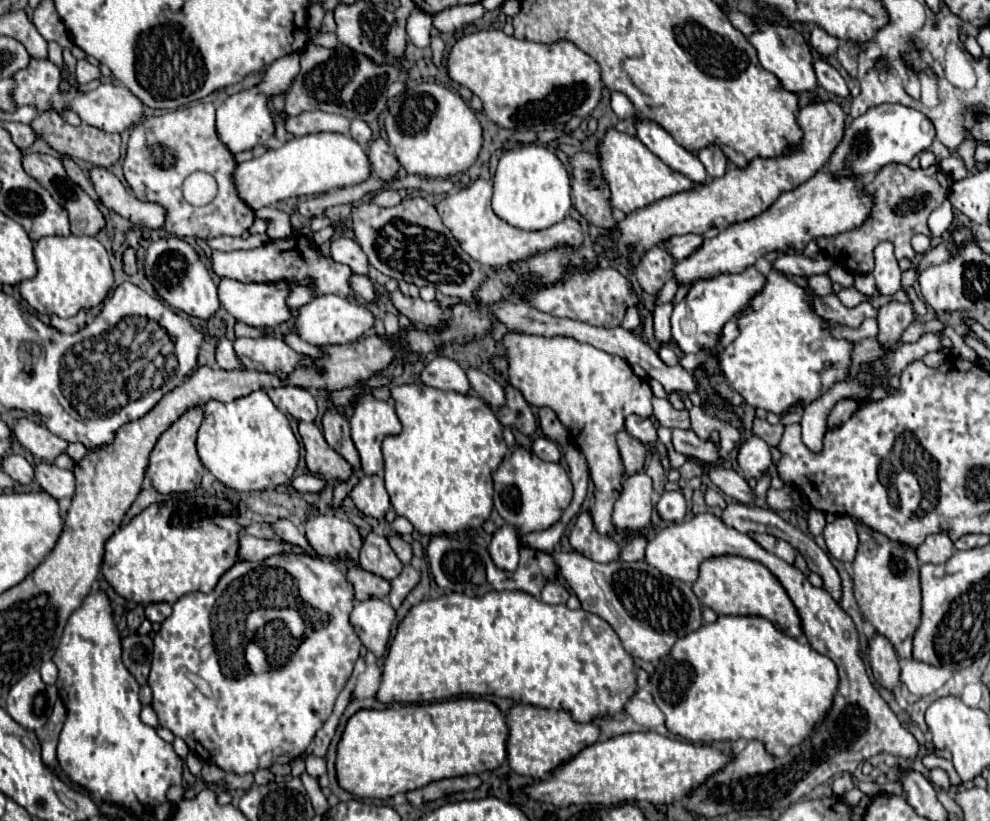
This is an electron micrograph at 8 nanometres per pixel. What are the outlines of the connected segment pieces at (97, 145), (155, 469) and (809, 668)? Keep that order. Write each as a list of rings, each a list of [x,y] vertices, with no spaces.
[[[54,111],[38,115],[30,123],[30,127],[34,129],[38,139],[42,139],[48,147],[58,151],[62,157],[78,157],[78,159],[84,159],[92,165],[102,165],[102,167],[112,167],[120,157],[120,135],[118,133],[110,135],[110,133],[104,133],[104,131],[100,131],[96,127],[90,127],[86,123],[80,123],[78,127],[72,127],[68,121],[64,121]]]
[[[204,405],[188,409],[184,415],[180,415],[158,439],[156,447],[150,453],[150,465],[148,465],[148,477],[152,479],[152,485],[160,493],[186,493],[192,491],[196,485],[200,485],[204,465],[198,459],[196,453],[196,433],[204,417]]]
[[[718,615],[718,619],[714,623],[704,623],[700,629],[690,631],[680,641],[676,641],[672,651],[664,659],[658,659],[656,671],[650,673],[652,697],[654,697],[654,703],[660,707],[660,711],[666,717],[668,731],[672,731],[674,735],[680,735],[680,737],[684,737],[688,741],[694,741],[694,743],[696,741],[712,743],[712,741],[726,741],[726,739],[730,739],[730,741],[736,741],[736,739],[758,739],[758,741],[762,741],[766,745],[768,753],[772,753],[772,755],[786,755],[792,745],[802,743],[812,733],[814,725],[830,709],[832,697],[836,693],[836,685],[838,685],[838,673],[836,673],[836,665],[834,665],[832,659],[828,659],[826,655],[820,655],[810,645],[798,643],[794,637],[788,637],[788,635],[776,631],[776,627],[768,619],[764,619],[764,617],[728,617],[728,615]]]

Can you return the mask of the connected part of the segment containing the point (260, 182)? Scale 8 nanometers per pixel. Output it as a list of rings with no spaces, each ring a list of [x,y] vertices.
[[[312,133],[286,141],[280,149],[266,151],[260,157],[244,161],[234,171],[234,183],[238,195],[256,211],[276,201],[314,195],[330,189],[356,185],[368,179],[370,163],[362,147],[342,133]]]

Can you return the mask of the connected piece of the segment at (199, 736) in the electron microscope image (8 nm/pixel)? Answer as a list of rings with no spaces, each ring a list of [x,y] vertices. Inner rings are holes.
[[[276,555],[260,563],[238,561],[222,575],[208,595],[188,593],[180,597],[172,605],[172,615],[154,637],[154,661],[148,685],[152,689],[152,709],[160,725],[184,739],[190,751],[202,761],[238,775],[272,767],[280,755],[288,759],[300,757],[316,731],[330,717],[334,701],[360,657],[362,643],[348,623],[352,599],[352,585],[346,581],[344,573],[332,561],[312,559],[308,555]],[[220,591],[284,591],[284,603],[280,603],[280,607],[256,603],[256,607],[248,611],[248,619],[244,619],[244,631],[220,631]],[[202,681],[208,683],[212,691],[204,691],[200,687]]]

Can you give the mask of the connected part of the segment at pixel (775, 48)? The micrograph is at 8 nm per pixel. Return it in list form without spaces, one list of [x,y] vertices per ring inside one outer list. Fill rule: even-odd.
[[[754,19],[752,23],[758,29],[752,35],[748,35],[748,41],[756,47],[760,65],[766,71],[774,73],[786,91],[792,91],[798,95],[804,91],[814,91],[816,89],[816,75],[812,69],[812,53],[810,53],[808,43],[800,35],[800,31],[796,31],[790,25],[772,25],[770,21],[764,21],[764,19]]]

